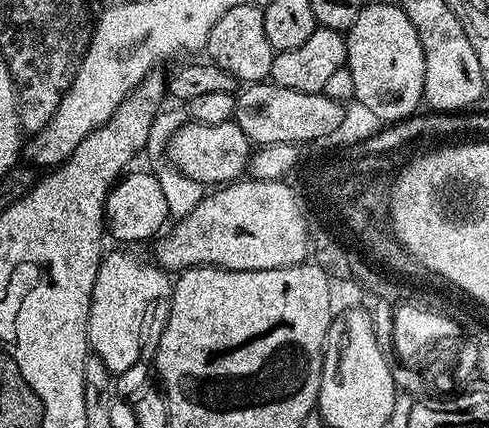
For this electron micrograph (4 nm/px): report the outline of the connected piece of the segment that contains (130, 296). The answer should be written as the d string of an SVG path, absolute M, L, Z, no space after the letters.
M104 253L93 284L87 341L94 357L100 358L112 375L133 369L143 354L154 355L169 316L172 285L172 275L154 261L142 262L131 254Z

